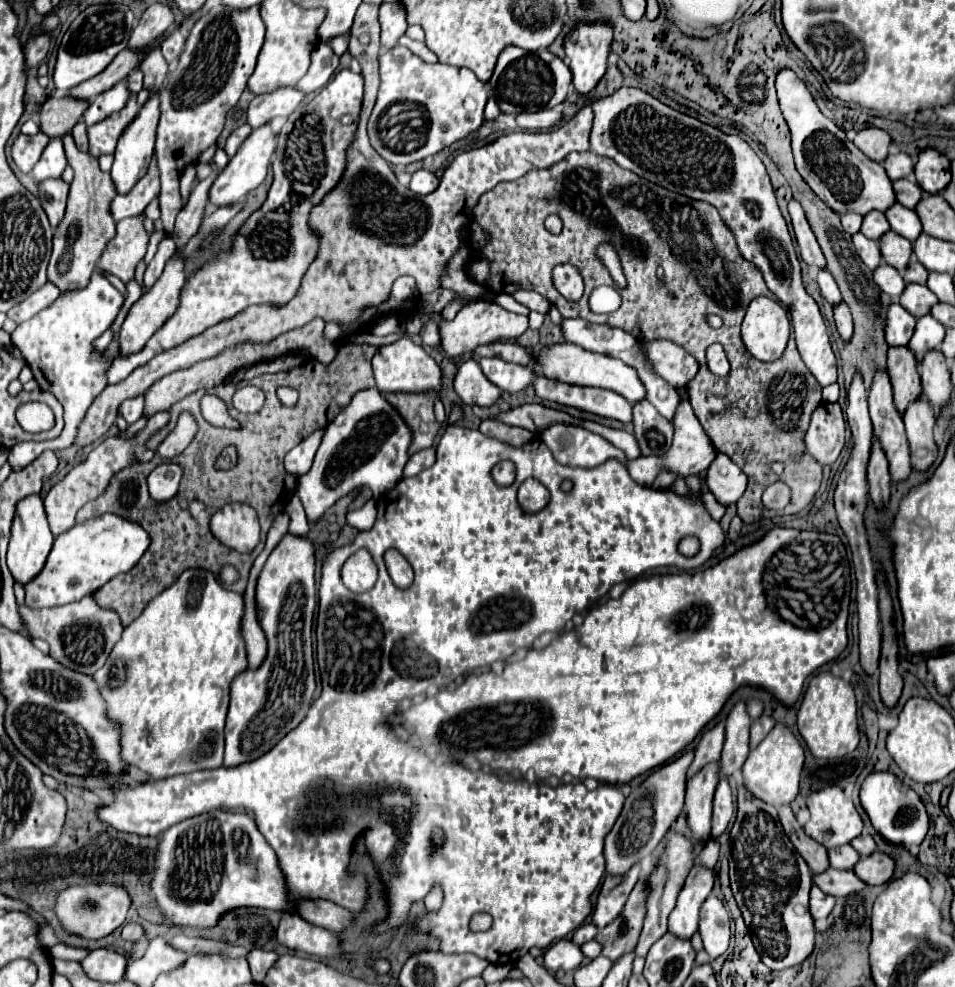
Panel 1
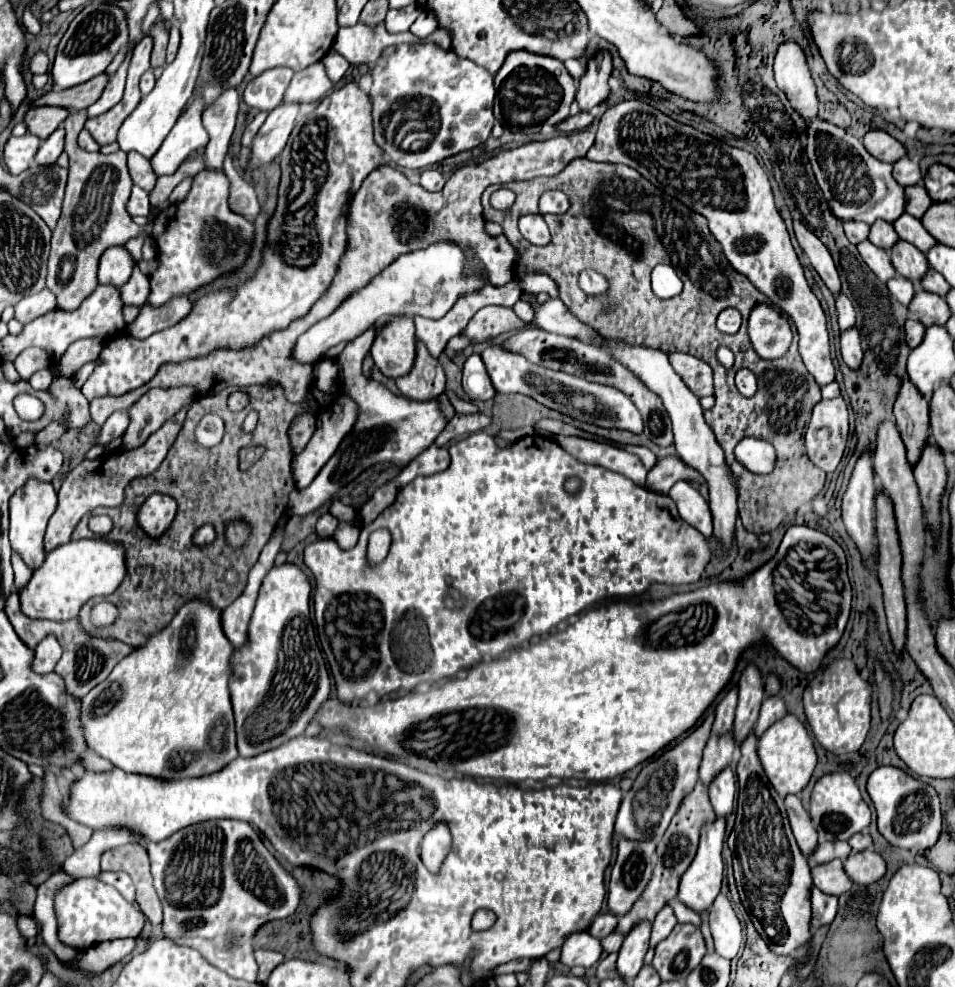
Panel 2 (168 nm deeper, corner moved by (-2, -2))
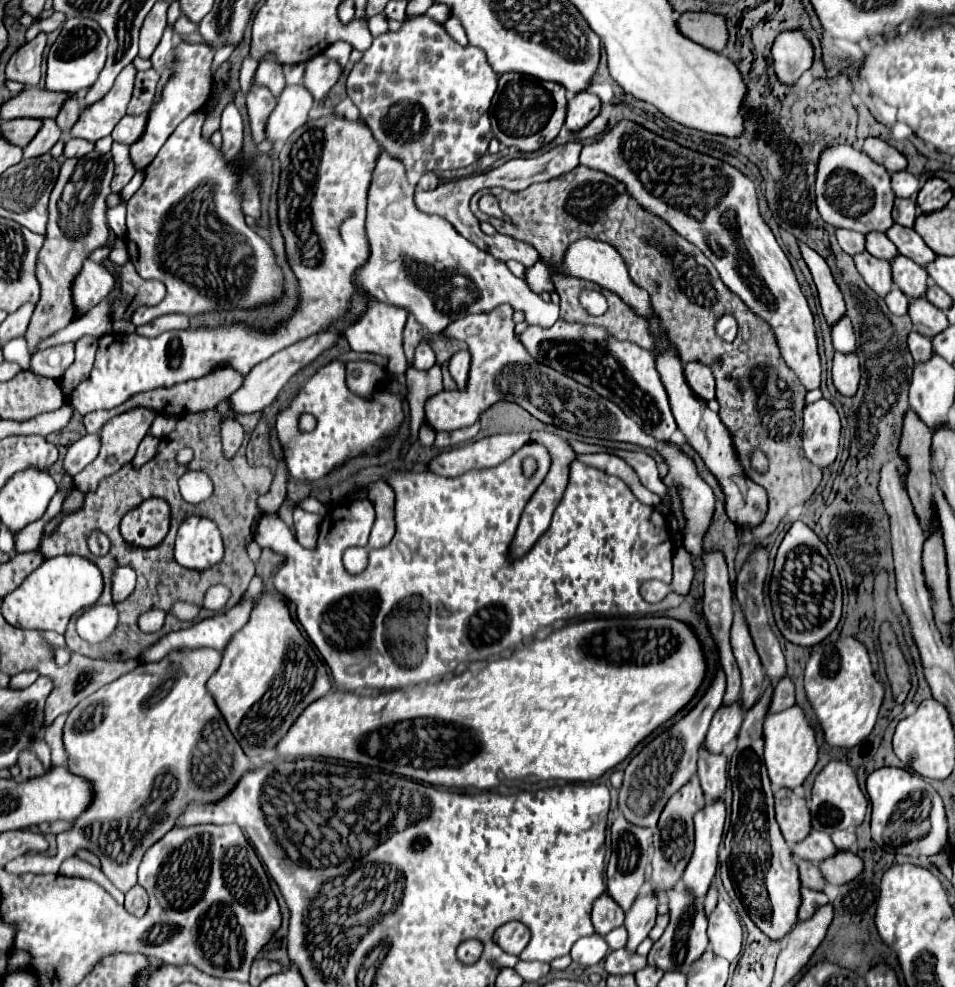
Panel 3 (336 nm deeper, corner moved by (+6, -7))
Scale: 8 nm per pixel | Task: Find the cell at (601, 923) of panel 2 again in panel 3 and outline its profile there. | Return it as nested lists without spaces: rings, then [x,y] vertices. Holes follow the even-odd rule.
[[[603,893],[595,899],[593,903],[593,925],[595,925],[595,933],[599,935],[607,935],[611,929],[621,927],[625,919],[623,909],[611,899],[611,895]]]

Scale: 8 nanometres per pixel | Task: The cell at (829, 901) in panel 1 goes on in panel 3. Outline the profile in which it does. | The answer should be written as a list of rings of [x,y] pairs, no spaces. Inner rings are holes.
[[[801,887],[801,905],[799,905],[799,919],[809,919],[809,915],[813,915],[813,911],[817,911],[817,907],[821,907],[821,903],[827,903],[827,895],[823,891],[813,891],[813,889],[805,889]]]

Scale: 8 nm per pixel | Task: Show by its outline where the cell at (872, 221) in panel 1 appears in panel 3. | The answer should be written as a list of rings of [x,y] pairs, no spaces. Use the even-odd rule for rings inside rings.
[[[869,233],[867,235],[867,251],[877,257],[877,259],[885,259],[885,261],[893,261],[899,251],[897,247],[889,241],[889,237],[885,233]]]

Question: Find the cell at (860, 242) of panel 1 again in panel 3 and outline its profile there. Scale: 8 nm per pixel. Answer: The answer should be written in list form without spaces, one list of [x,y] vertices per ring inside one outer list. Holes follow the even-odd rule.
[[[859,253],[853,257],[855,259],[855,265],[857,265],[857,271],[861,273],[861,277],[865,279],[865,283],[879,295],[879,297],[885,297],[891,287],[893,287],[893,281],[891,281],[891,265],[883,259],[877,259],[873,257],[871,253]]]

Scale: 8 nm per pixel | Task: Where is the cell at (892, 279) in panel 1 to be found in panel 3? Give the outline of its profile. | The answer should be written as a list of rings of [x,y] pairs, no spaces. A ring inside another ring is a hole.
[[[893,287],[893,291],[885,297],[887,301],[887,307],[893,315],[905,315],[907,313],[907,307],[909,307],[909,299],[903,295],[903,291],[899,287]]]

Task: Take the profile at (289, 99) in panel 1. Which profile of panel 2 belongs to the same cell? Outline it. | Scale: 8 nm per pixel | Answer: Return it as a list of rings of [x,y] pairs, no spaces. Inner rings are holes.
[[[315,62],[315,66],[309,66],[309,70],[297,72],[293,80],[289,82],[283,102],[319,102],[325,94],[329,94],[333,88],[331,80],[325,74],[325,68],[321,62]]]

